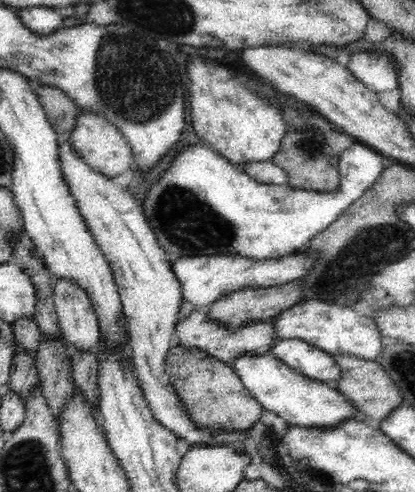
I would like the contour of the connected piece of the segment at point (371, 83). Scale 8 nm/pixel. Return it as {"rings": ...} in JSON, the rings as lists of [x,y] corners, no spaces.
{"rings":[[[359,49],[348,61],[347,68],[375,93],[397,89],[399,65],[391,53],[380,49]]]}

